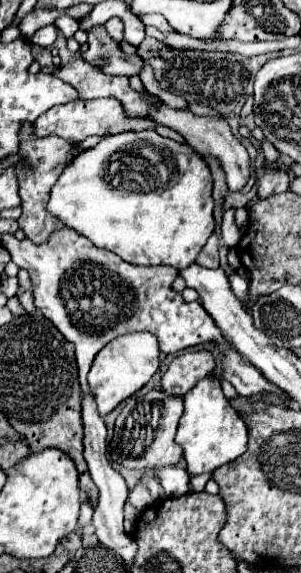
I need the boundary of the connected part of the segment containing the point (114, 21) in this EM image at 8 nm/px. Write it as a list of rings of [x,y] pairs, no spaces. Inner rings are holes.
[[[110,18],[106,24],[106,30],[108,30],[108,34],[116,40],[116,42],[120,42],[122,40],[122,32],[124,32],[124,24],[122,24],[122,20],[120,18]]]

